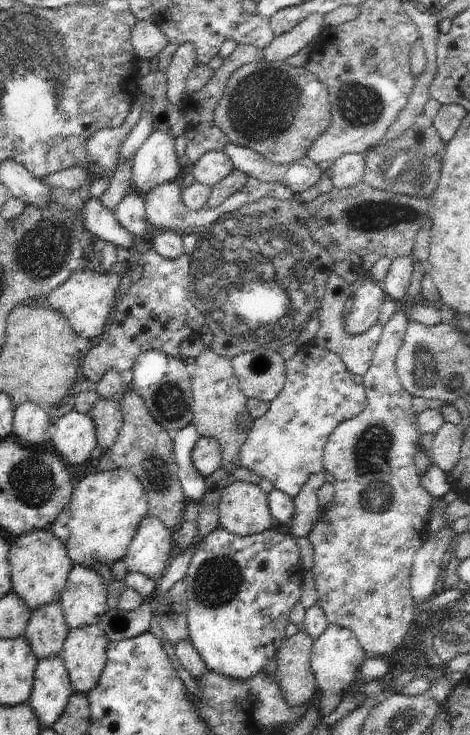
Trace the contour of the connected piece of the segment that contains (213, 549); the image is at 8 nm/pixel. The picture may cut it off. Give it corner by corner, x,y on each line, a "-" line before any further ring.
219,527
204,537
195,549
183,580
187,585
188,637
208,670
240,681
261,672
286,640
285,629
290,622
290,610
301,601
301,581
305,574
295,538
277,532
277,528
244,537

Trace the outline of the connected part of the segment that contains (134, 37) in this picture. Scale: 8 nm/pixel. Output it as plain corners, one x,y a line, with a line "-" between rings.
150,20
138,21
131,31
131,44
138,60
152,61
169,41

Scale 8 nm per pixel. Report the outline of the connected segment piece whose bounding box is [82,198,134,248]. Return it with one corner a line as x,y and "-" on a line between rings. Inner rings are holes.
91,198
90,202
86,202
82,215
85,228
91,234
116,246
133,248
132,234
123,229
116,221
114,212
104,207
99,199

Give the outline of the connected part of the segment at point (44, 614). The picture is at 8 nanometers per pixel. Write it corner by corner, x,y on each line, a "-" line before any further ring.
59,601
31,612
24,637
40,660
60,655
69,627

